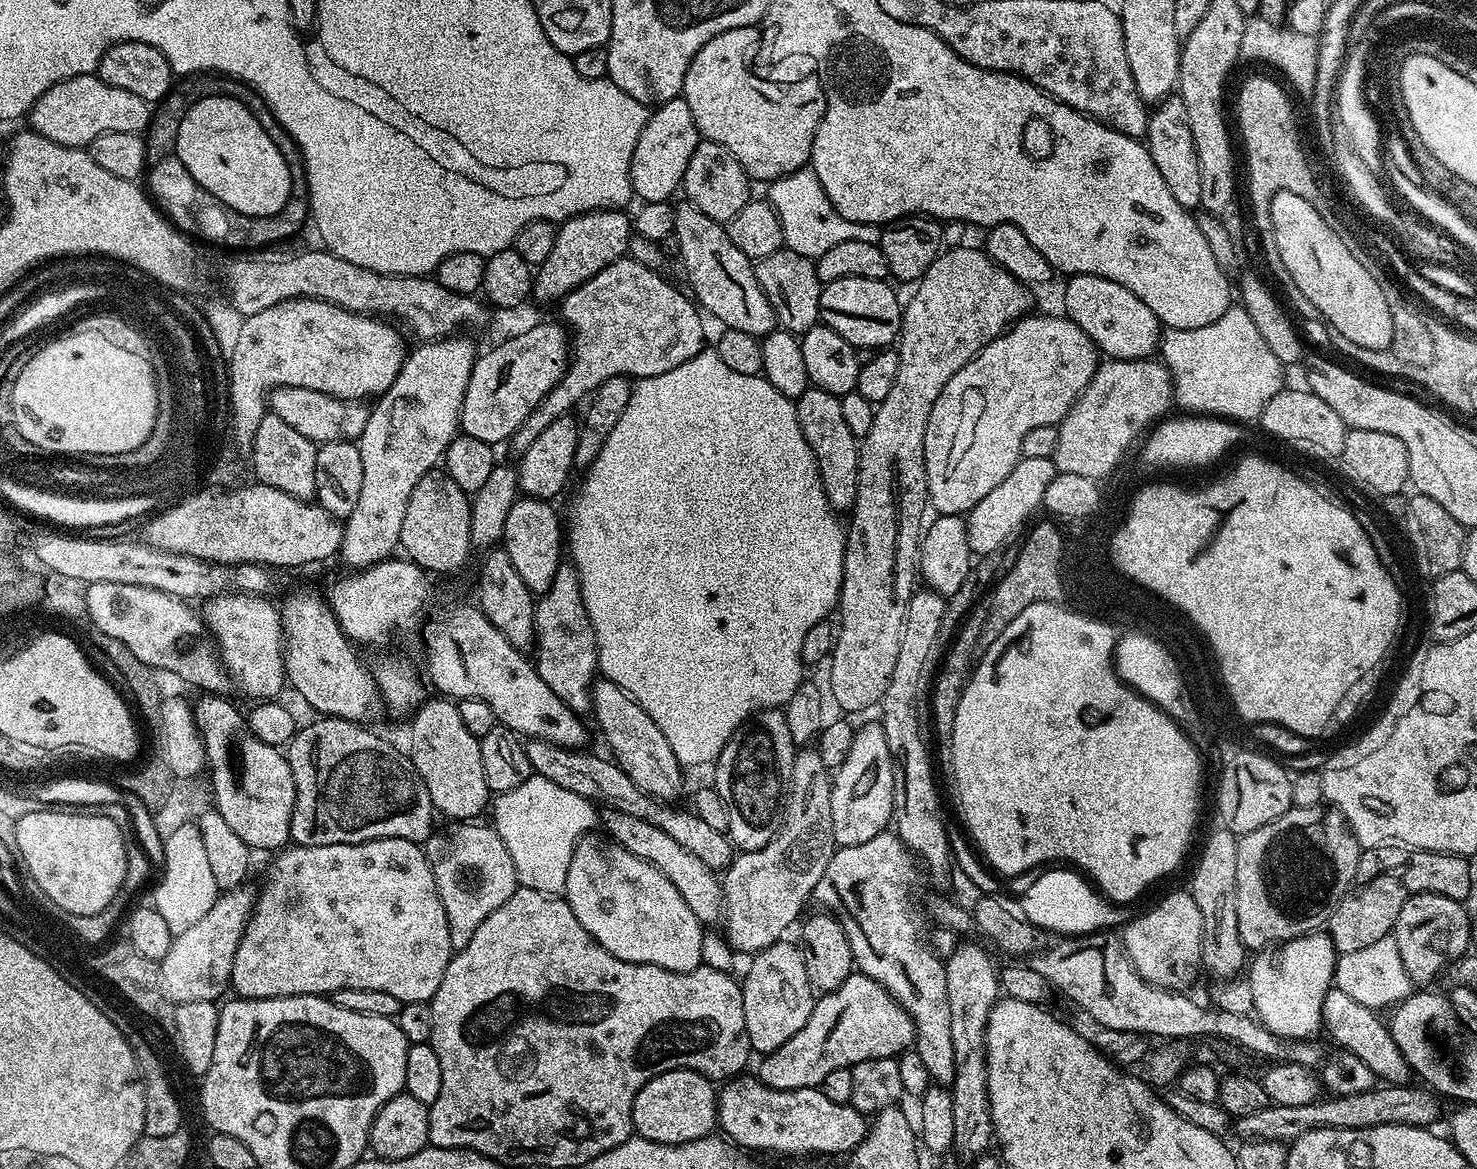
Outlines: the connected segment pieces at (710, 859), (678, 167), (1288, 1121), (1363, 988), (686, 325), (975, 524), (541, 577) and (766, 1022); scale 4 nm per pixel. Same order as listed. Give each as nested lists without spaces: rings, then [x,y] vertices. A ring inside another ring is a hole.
[[[529,739],[524,745],[526,758],[530,758],[530,766],[535,774],[542,778],[548,778],[555,785],[562,786],[565,790],[574,790],[574,794],[582,794],[582,798],[599,802],[601,805],[612,808],[622,814],[630,814],[634,818],[642,818],[658,830],[664,830],[678,842],[678,846],[690,850],[694,858],[702,858],[706,866],[714,870],[727,869],[728,865],[734,859],[734,845],[727,835],[718,830],[712,829],[707,822],[702,822],[702,818],[696,816],[695,811],[679,812],[676,806],[663,800],[656,800],[653,796],[648,796],[630,778],[622,769],[618,767],[611,759],[604,756],[595,756],[589,750],[577,750],[574,748],[563,748],[554,746],[550,742]]]
[[[682,98],[653,107],[630,158],[630,182],[635,199],[646,204],[671,201],[671,196],[681,191],[686,166],[690,166],[690,157],[701,139],[694,114],[690,114],[690,106]]]
[[[1403,1084],[1375,1086],[1369,1092],[1357,1096],[1332,1096],[1317,1098],[1311,1104],[1302,1106],[1282,1106],[1272,1104],[1249,1116],[1241,1116],[1235,1121],[1234,1132],[1244,1142],[1253,1140],[1297,1140],[1315,1128],[1376,1128],[1379,1124],[1409,1124],[1412,1128],[1432,1126],[1440,1116],[1441,1097],[1427,1087],[1412,1088]]]
[[[1389,934],[1378,938],[1371,946],[1362,946],[1362,950],[1341,952],[1336,958],[1334,987],[1342,990],[1354,1002],[1362,1002],[1362,1006],[1373,1010],[1387,1006],[1395,1006],[1401,1000],[1411,996],[1414,985],[1410,974],[1406,974],[1406,966],[1402,964],[1402,954],[1398,954],[1398,942],[1395,935]]]
[[[631,258],[614,261],[606,270],[594,274],[594,278],[566,294],[558,308],[559,319],[571,333],[568,369],[512,436],[510,447],[516,454],[530,450],[534,438],[538,438],[550,422],[558,422],[558,418],[569,415],[580,399],[591,397],[610,377],[643,378],[666,374],[666,370],[674,370],[674,366],[682,366],[682,362],[690,362],[690,358],[705,351],[705,317],[685,296],[674,285],[667,284],[654,269]]]
[[[1050,456],[1020,459],[1014,470],[1010,470],[1010,474],[1006,474],[1006,478],[1002,478],[1002,482],[998,482],[998,486],[994,486],[994,490],[990,490],[990,494],[986,494],[982,502],[978,502],[978,506],[966,513],[972,552],[977,557],[982,557],[1005,547],[1016,536],[1015,532],[1031,518],[1032,511],[1043,505],[1046,486],[1054,482],[1056,474],[1056,463]]]
[[[518,498],[514,506],[510,506],[510,514],[506,514],[504,523],[504,539],[502,547],[510,554],[510,562],[514,562],[514,570],[526,582],[533,594],[543,594],[554,582],[554,574],[562,563],[562,520],[556,517],[553,505],[546,500]]]
[[[788,943],[772,944],[755,953],[744,980],[742,976],[742,1010],[746,1010],[746,1034],[756,1054],[778,1050],[778,1046],[790,1042],[790,1038],[794,1038],[794,1034],[806,1026],[806,1018],[810,1018],[814,989],[806,974],[804,954],[795,943]]]

